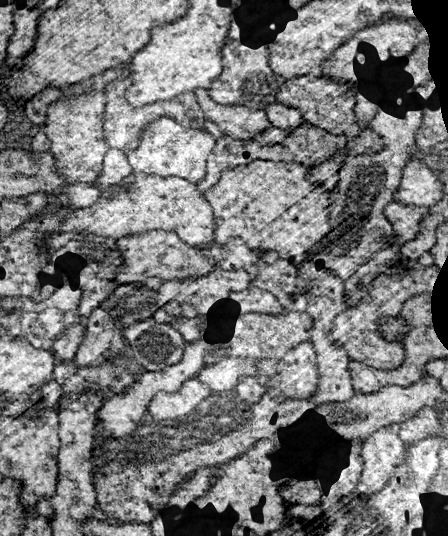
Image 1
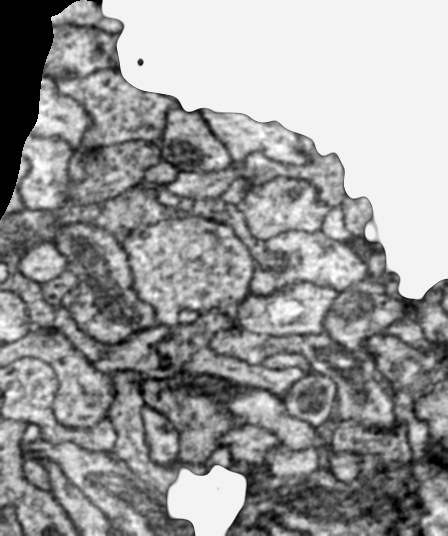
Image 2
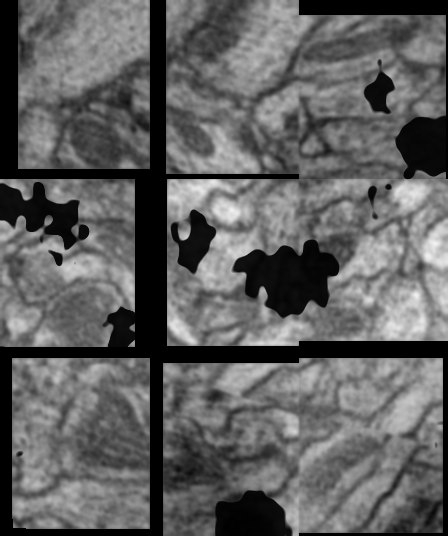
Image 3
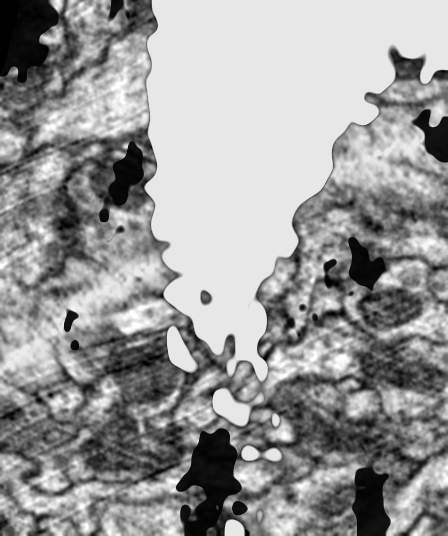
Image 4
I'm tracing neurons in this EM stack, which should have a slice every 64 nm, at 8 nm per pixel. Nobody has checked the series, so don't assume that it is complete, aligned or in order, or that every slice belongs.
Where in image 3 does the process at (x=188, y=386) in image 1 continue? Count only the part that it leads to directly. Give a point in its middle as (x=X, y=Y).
(x=215, y=440)

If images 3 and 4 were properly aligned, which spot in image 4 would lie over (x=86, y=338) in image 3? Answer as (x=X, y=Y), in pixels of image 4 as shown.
(x=156, y=387)

